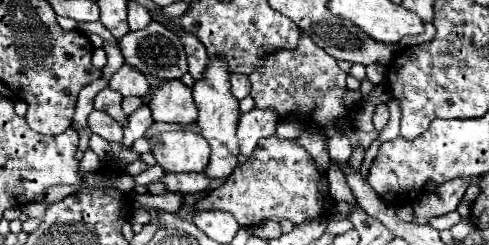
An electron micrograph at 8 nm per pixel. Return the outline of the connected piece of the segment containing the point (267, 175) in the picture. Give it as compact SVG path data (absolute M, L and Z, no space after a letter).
M270 136L260 140L256 152L244 164L240 164L220 188L208 192L194 206L180 208L176 216L180 220L192 222L194 212L198 210L226 210L240 226L256 226L262 220L280 222L282 218L300 224L318 216L318 192L328 198L330 212L332 206L326 172L316 168L310 154L300 144L296 144L296 140L278 140L276 136Z

